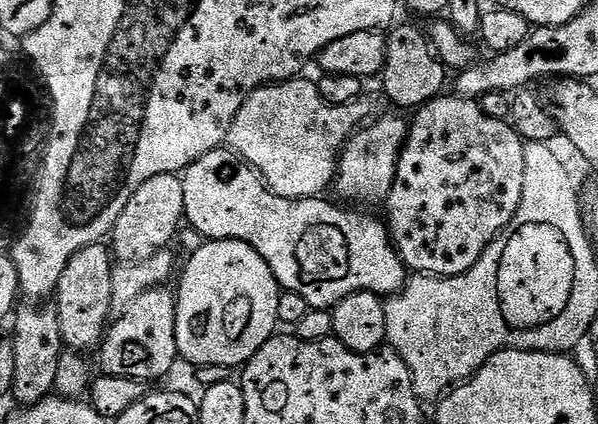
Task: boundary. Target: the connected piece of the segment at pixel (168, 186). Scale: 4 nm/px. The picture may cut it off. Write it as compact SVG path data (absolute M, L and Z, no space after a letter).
M177 174L157 175L152 177L152 181L144 181L144 185L140 185L140 189L136 189L136 193L132 193L132 201L128 201L128 205L124 205L124 213L120 213L120 217L116 221L112 232L113 254L122 263L136 263L147 261L158 251L167 250L171 246L169 243L173 241L174 234L178 231L178 226L183 226L185 213L184 185Z

